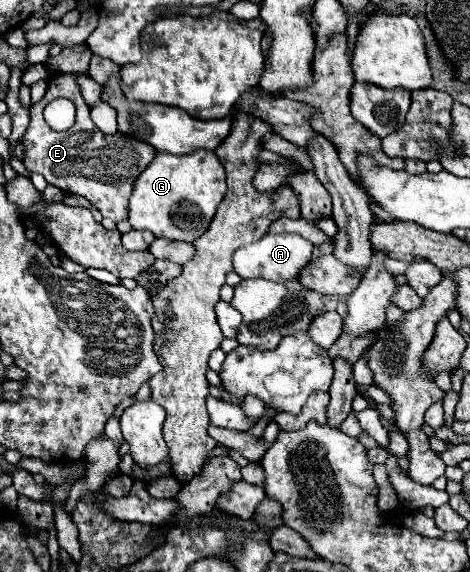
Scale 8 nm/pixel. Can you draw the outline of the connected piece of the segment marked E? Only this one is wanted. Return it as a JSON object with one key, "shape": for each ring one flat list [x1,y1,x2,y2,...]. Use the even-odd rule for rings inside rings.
{"shape":[[56,74,50,78,50,90,46,98,30,108,30,126,24,134,26,158,24,166,28,172,42,174,48,184,68,192,84,196,94,208,100,210,104,218,120,222,128,218,128,200,132,194,132,186,144,168,152,162,156,150,146,142,136,138,128,138,126,134,104,134,90,120,90,108,84,102,78,84,72,82,70,74],[54,98,70,98,76,106,76,122,66,132,54,132,48,124,44,124,42,110]]}

